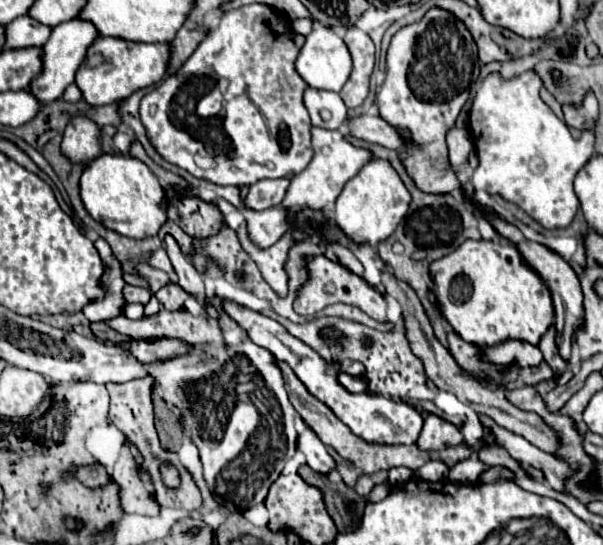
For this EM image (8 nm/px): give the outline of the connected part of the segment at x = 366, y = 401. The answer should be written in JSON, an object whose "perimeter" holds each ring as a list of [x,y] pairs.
{"perimeter":[[[231,300],[223,302],[223,310],[229,314],[229,318],[233,318],[247,332],[247,336],[257,346],[269,350],[277,360],[285,360],[293,368],[297,378],[307,386],[307,390],[315,398],[325,402],[335,412],[335,416],[339,420],[343,420],[357,436],[361,436],[367,442],[379,442],[379,444],[415,444],[417,442],[417,438],[423,430],[423,418],[413,406],[403,404],[403,402],[393,402],[383,396],[369,396],[365,392],[363,394],[347,392],[337,382],[337,372],[339,372],[337,364],[325,362],[315,350],[311,350],[301,340],[293,338],[279,322],[275,322],[255,310],[249,310],[247,306],[231,302]]]}

